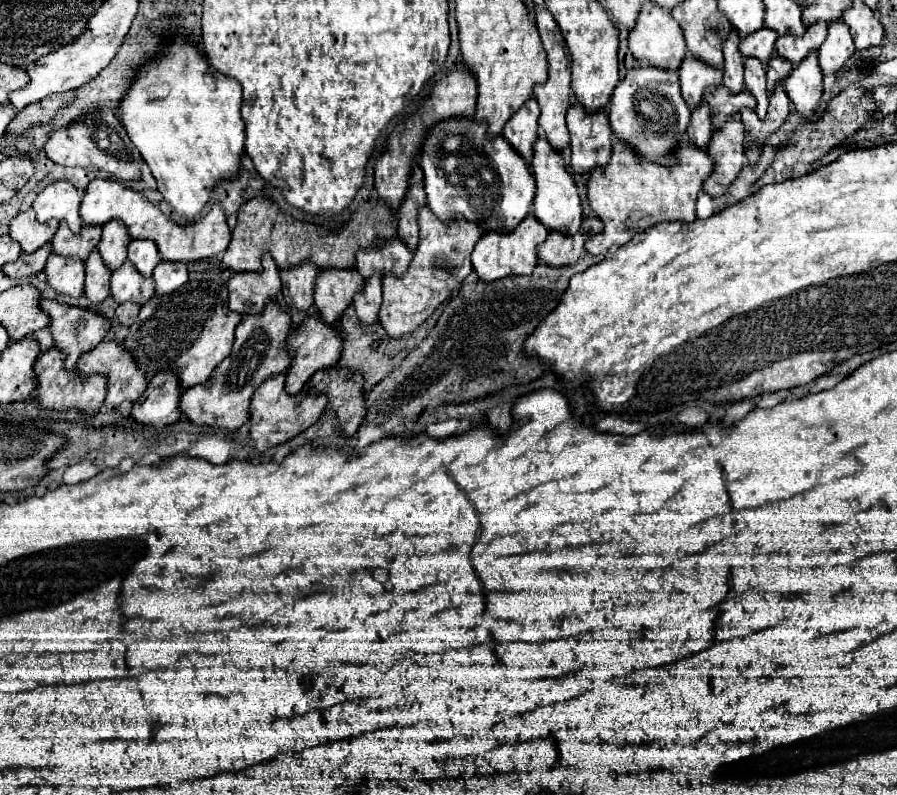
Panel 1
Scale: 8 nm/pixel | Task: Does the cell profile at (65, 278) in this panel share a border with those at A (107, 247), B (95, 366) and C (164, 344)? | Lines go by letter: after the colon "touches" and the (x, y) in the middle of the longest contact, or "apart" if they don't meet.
A: apart
B: apart
C: apart

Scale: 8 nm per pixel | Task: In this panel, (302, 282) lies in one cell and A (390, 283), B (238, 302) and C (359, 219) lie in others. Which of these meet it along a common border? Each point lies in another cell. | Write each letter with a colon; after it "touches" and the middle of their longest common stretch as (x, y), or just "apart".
A: apart
B: touches (280, 279)
C: touches (300, 263)

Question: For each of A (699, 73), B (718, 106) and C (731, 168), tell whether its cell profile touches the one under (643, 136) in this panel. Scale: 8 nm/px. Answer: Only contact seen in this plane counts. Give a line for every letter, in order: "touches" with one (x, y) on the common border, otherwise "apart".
A: touches (681, 91)
B: apart
C: apart

